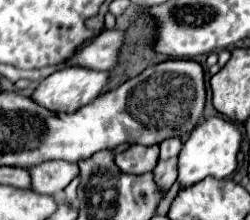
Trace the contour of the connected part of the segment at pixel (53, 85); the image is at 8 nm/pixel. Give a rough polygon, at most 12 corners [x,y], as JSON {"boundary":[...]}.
{"boundary":[[68,66],[32,98],[76,112],[100,96],[108,72]]}

